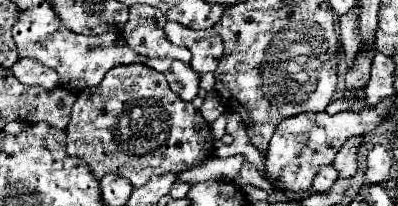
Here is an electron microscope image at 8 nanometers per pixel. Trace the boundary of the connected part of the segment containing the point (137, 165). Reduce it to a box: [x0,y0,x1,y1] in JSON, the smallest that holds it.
[66,65,212,187]

